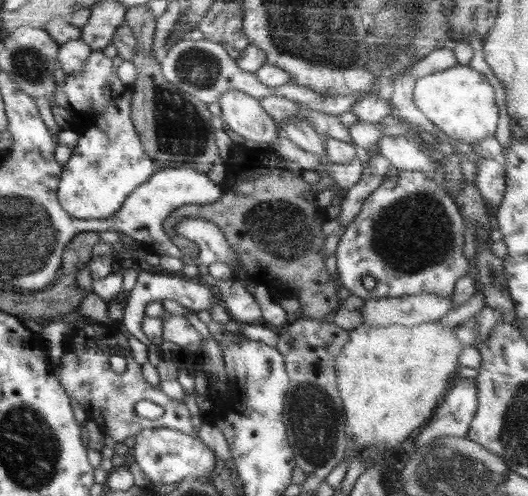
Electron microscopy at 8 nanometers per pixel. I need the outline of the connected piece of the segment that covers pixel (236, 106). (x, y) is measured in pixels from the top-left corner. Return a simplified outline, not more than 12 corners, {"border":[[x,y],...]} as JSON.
{"border":[[252,95],[217,100],[225,124],[242,139],[271,143],[277,123]]}

